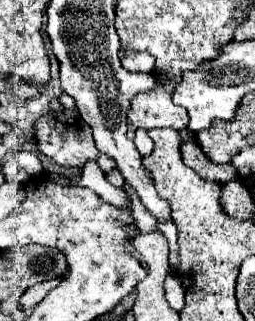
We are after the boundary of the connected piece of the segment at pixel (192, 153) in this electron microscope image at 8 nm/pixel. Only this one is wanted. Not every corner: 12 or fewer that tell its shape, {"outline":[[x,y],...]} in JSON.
{"outline":[[198,142],[182,144],[184,164],[198,176],[218,182],[236,178],[234,166],[218,166],[202,154]]}

